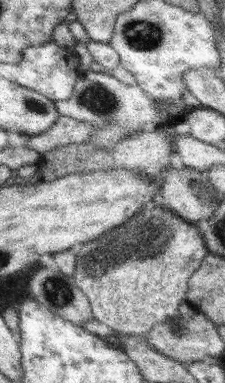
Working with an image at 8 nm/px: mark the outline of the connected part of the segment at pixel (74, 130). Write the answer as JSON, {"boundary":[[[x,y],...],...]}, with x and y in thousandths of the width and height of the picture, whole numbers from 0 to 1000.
{"boundary":[[[262,300],[249,321],[222,337],[178,352],[133,355],[111,381],[160,394],[178,407],[249,384],[387,371],[391,360],[409,355],[409,345],[418,345],[409,326],[338,316],[320,305]]]}

